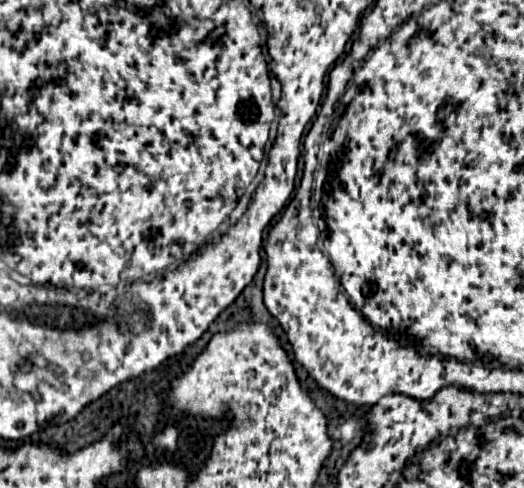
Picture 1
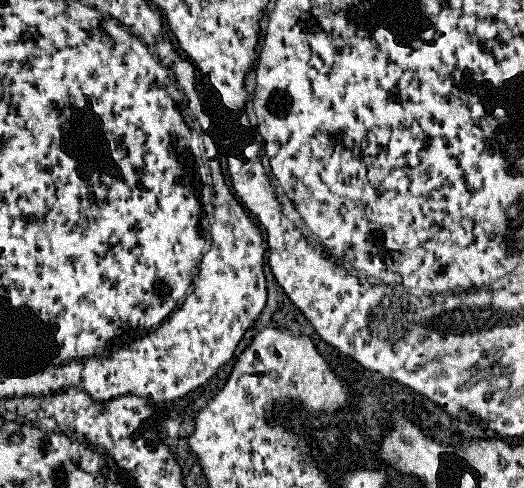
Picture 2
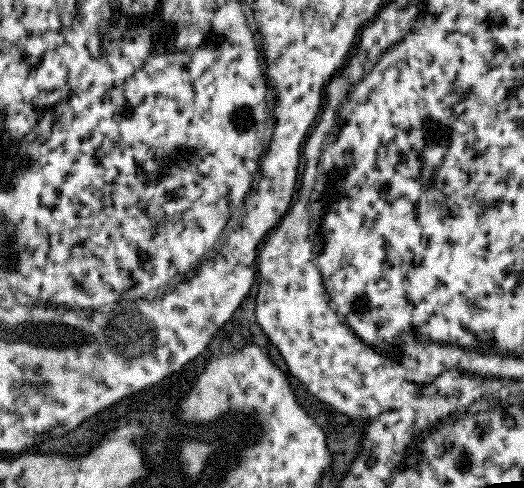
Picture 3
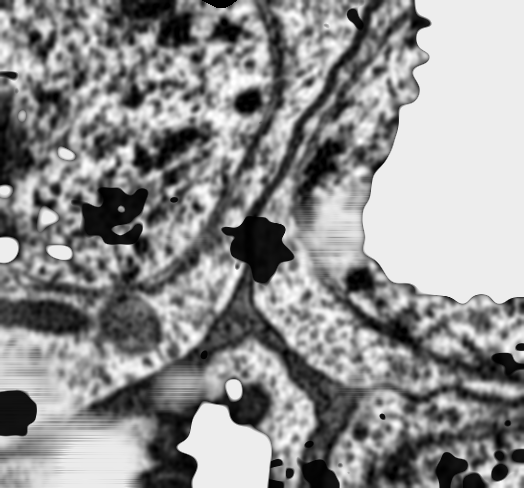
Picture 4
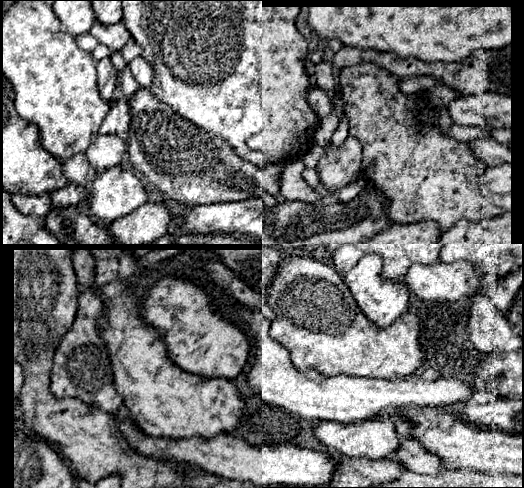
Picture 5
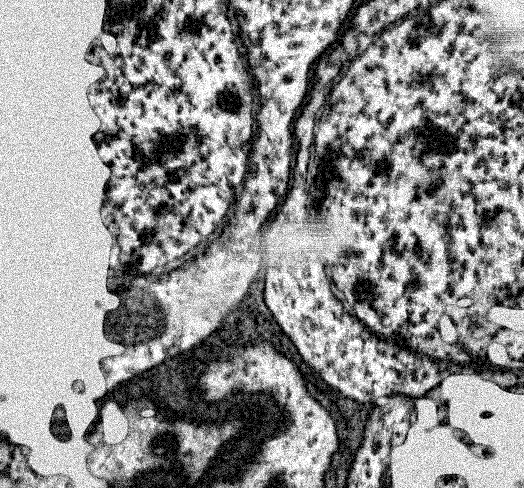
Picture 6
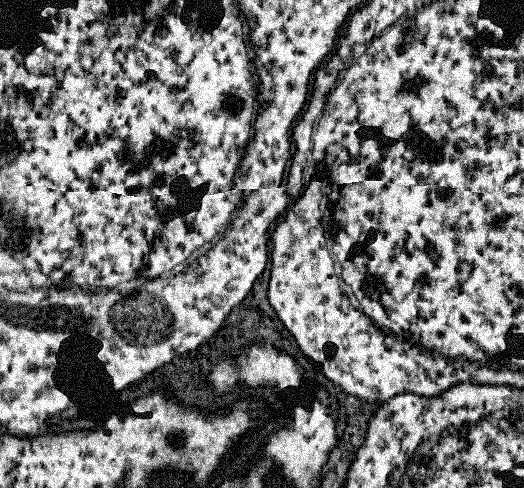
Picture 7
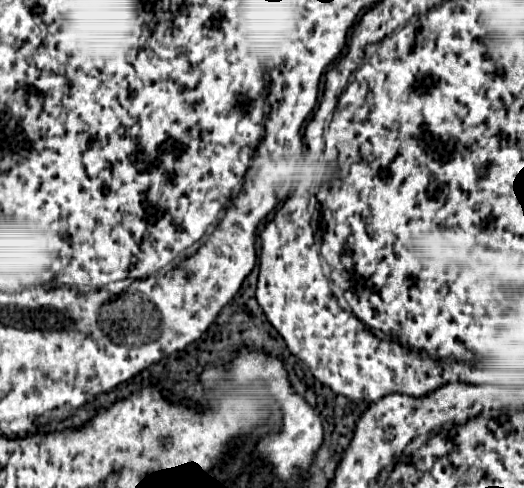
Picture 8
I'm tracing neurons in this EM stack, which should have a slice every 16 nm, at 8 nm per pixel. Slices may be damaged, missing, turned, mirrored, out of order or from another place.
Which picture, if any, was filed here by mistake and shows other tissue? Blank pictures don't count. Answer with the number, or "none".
5

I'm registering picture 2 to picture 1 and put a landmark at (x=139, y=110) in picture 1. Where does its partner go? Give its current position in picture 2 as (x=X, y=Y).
(x=386, y=109)

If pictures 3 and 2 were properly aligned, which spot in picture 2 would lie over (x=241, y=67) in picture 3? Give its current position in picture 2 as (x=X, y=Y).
(x=281, y=51)

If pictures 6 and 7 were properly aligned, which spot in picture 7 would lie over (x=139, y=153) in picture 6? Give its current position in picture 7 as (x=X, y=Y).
(x=130, y=156)

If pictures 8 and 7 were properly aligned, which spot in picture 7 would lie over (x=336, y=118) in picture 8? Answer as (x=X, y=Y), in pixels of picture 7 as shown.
(x=325, y=119)

